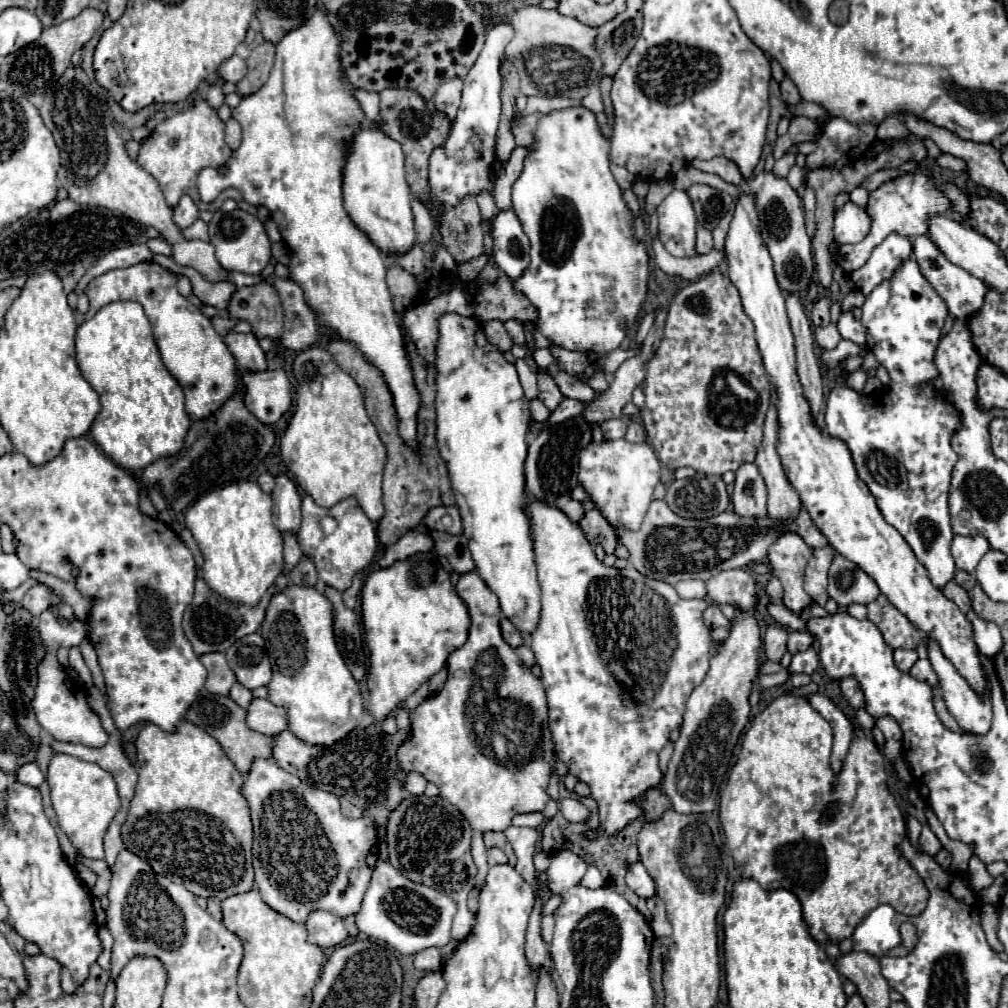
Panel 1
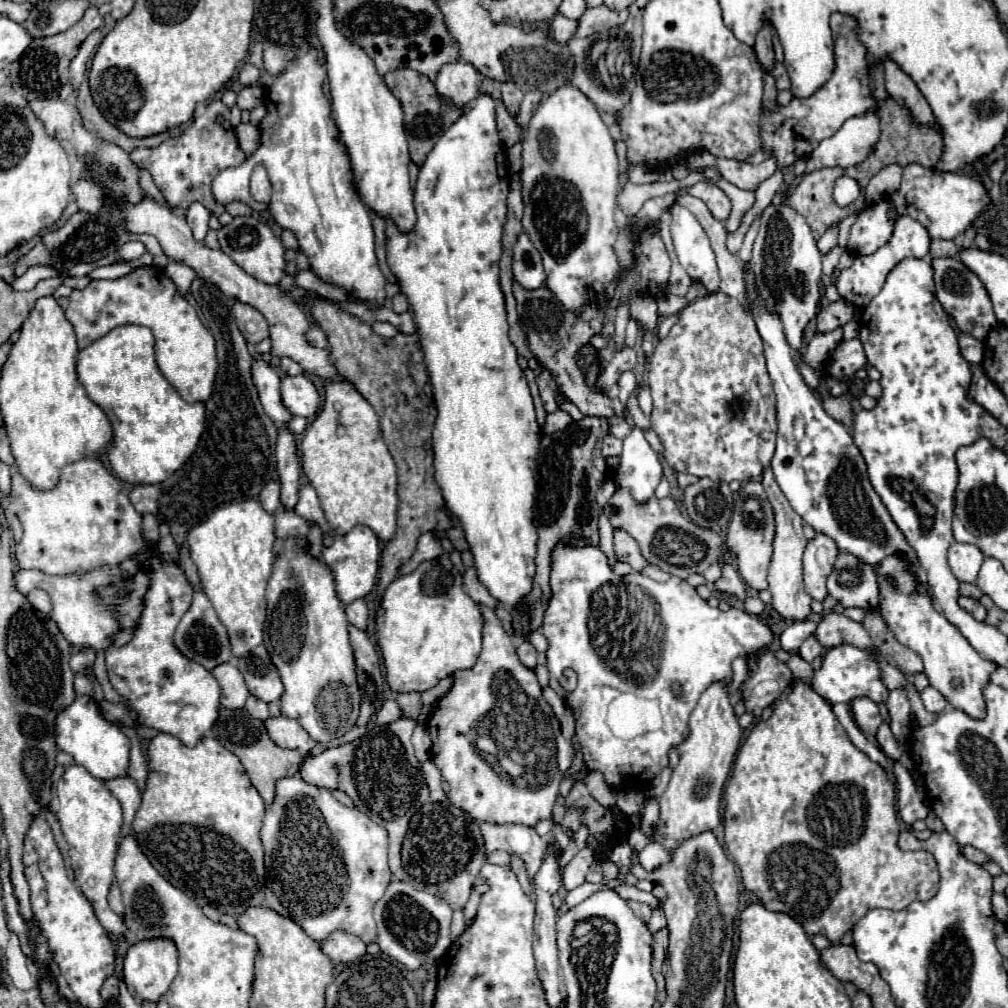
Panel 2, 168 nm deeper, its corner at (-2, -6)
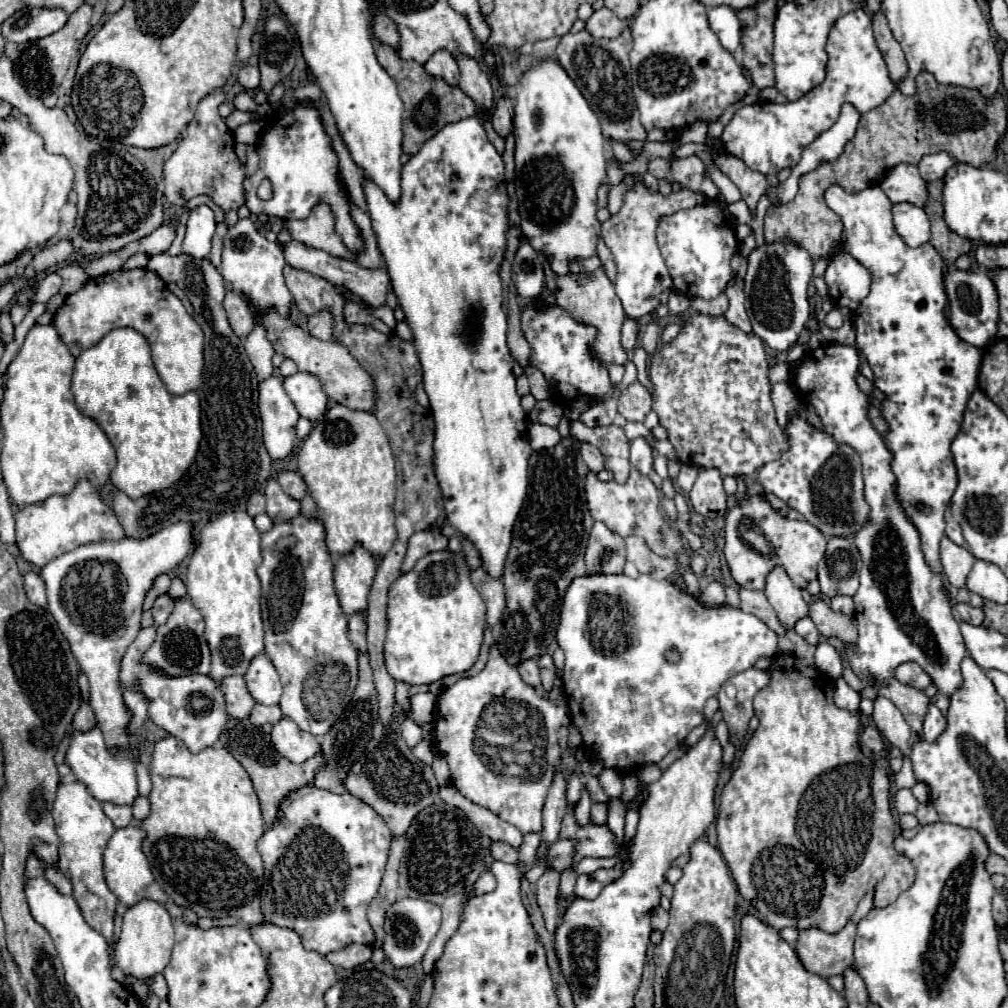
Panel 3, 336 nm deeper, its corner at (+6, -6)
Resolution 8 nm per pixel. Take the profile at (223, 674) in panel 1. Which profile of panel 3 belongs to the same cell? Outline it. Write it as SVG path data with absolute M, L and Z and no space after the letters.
M239 675L225 677L223 681L219 681L219 689L225 695L225 705L227 705L229 717L245 719L251 713L251 707L255 705L255 701L249 695L243 677L239 677Z

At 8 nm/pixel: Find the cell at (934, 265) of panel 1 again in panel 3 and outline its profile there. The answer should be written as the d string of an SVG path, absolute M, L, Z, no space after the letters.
M947 269L943 275L943 285L945 295L949 299L949 323L955 329L955 333L969 345L985 347L985 343L997 333L997 317L999 317L997 291L989 275L985 271Z

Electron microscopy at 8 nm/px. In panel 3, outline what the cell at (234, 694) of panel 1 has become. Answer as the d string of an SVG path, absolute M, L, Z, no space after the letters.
M257 703L253 707L251 715L249 715L249 721L255 723L257 727L261 727L265 723L277 723L281 717L283 717L283 713L281 713L281 709L277 705L275 707L267 707L267 705L259 705Z

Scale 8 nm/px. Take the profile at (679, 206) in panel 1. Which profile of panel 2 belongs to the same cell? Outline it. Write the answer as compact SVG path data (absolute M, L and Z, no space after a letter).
M677 203L671 207L671 215L671 237L677 261L695 283L701 283L709 293L719 291L715 253L701 223L691 211Z

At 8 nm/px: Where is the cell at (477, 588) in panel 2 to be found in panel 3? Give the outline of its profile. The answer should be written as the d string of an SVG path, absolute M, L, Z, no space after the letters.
M483 567L471 571L471 583L475 589L481 593L485 605L487 605L487 623L495 625L499 621L499 615L503 613L505 607L505 589L501 581L491 579Z

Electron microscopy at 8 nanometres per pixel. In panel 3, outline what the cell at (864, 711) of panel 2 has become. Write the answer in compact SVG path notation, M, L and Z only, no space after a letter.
M865 725L861 729L861 745L867 747L869 751L873 751L873 753L879 753L885 747L881 733L875 727L871 727L871 725Z

